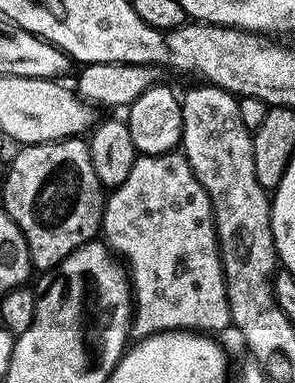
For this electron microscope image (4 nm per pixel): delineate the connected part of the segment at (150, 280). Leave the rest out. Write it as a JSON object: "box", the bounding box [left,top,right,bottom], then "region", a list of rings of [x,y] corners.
{"box":[102,152,232,339],"region":[[[173,152],[162,156],[150,156],[149,158],[137,157],[134,164],[134,172],[130,172],[126,184],[111,191],[107,195],[104,204],[104,224],[102,227],[102,238],[109,250],[116,255],[117,259],[126,267],[132,287],[134,299],[134,313],[132,314],[131,333],[137,339],[153,338],[156,334],[169,334],[175,330],[187,330],[190,334],[207,334],[209,336],[220,336],[224,329],[232,326],[230,300],[228,299],[227,286],[228,277],[224,274],[224,262],[220,258],[220,241],[216,235],[216,211],[212,198],[208,194],[208,187],[203,186],[190,168],[188,159],[183,153]]]}

